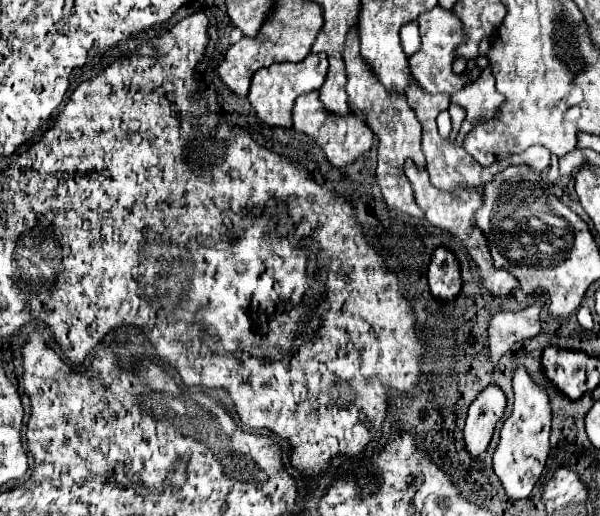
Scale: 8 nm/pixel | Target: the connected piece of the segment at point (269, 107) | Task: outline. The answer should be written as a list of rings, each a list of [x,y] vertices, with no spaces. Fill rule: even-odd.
[[[310,53],[302,63],[274,63],[272,67],[258,69],[252,77],[248,101],[256,109],[258,117],[270,127],[292,127],[294,99],[302,93],[320,89],[328,71],[328,59],[322,53]]]

